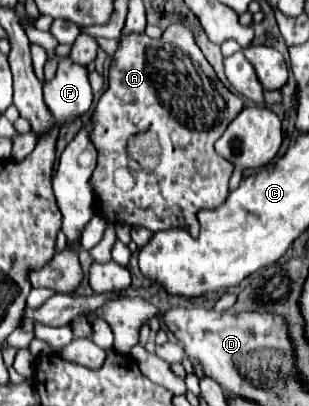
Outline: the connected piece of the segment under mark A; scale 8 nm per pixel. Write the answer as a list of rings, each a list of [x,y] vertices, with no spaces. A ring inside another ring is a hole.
[[[172,23],[160,39],[150,39],[148,35],[130,35],[120,39],[120,47],[114,55],[110,67],[108,89],[98,99],[90,121],[92,121],[92,145],[98,151],[98,163],[92,173],[92,191],[96,195],[96,213],[108,223],[124,223],[130,227],[146,227],[152,233],[166,229],[186,229],[192,237],[198,235],[198,211],[214,209],[228,197],[228,181],[234,165],[220,157],[214,149],[216,139],[224,133],[224,127],[242,111],[244,103],[240,95],[234,95],[224,87],[224,83],[214,73],[212,65],[202,55],[194,41],[192,31],[184,23]],[[154,131],[160,141],[160,161],[152,169],[140,167],[134,159],[130,161],[126,145],[130,135]],[[128,169],[134,177],[132,189],[120,189],[114,181],[114,171]]]

